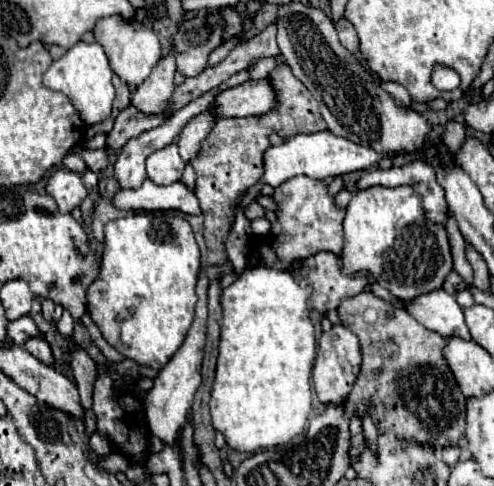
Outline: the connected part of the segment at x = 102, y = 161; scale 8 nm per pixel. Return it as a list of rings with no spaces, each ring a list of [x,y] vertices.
[[[78,145],[74,151],[82,155],[82,159],[88,165],[88,169],[92,169],[94,173],[100,173],[108,165],[108,157],[106,157],[106,151],[104,149],[102,151],[100,149],[98,151],[88,151],[88,149],[82,149],[82,145]]]

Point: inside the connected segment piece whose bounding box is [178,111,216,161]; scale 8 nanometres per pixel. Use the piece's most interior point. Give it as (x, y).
(191, 137)

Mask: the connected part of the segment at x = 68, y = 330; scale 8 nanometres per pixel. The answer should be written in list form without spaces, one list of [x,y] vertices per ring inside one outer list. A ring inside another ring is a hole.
[[[64,311],[62,319],[58,321],[58,333],[60,333],[62,337],[66,337],[66,339],[72,339],[72,333],[74,333],[74,319],[72,319],[72,315],[70,315],[68,311]]]

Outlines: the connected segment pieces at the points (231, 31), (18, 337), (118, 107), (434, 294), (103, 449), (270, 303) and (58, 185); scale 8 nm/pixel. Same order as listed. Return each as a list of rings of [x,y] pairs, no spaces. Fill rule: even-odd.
[[[224,7],[222,15],[224,15],[224,21],[226,21],[226,35],[224,35],[224,39],[228,39],[232,35],[242,37],[244,35],[244,19],[242,19],[242,15],[238,15],[232,7]]]
[[[28,315],[10,321],[8,327],[6,327],[6,331],[8,331],[8,337],[10,337],[14,343],[18,343],[18,345],[24,345],[24,341],[26,341],[30,335],[38,335],[38,337],[40,337],[40,331],[38,331],[36,323],[34,323]]]
[[[114,77],[114,87],[116,87],[116,99],[114,99],[114,107],[112,107],[112,113],[120,113],[122,109],[126,109],[130,105],[130,99],[132,99],[132,93],[128,89],[126,83],[122,83],[118,77]]]
[[[434,289],[426,295],[418,295],[410,301],[402,301],[404,309],[424,327],[440,333],[442,337],[458,335],[470,339],[468,327],[464,323],[464,313],[458,307],[454,295],[444,289]]]
[[[92,433],[90,437],[90,449],[96,453],[96,455],[106,455],[106,453],[112,453],[114,449],[110,447],[110,443],[106,443],[106,439],[102,439],[98,433]]]
[[[248,267],[230,287],[222,291],[222,309],[224,315],[220,319],[222,335],[220,335],[220,355],[218,355],[218,367],[216,367],[216,379],[212,387],[212,397],[210,397],[210,413],[212,413],[212,425],[224,433],[226,443],[236,449],[236,451],[256,451],[256,449],[266,449],[266,447],[278,447],[288,443],[292,437],[306,433],[310,421],[320,413],[326,406],[322,405],[316,397],[312,384],[312,370],[314,367],[314,357],[316,357],[316,337],[314,337],[314,325],[310,321],[310,309],[308,309],[308,297],[310,297],[310,287],[300,287],[290,271],[276,271],[270,267]]]
[[[68,169],[54,171],[48,179],[46,189],[54,197],[62,213],[72,213],[72,209],[76,209],[88,197],[88,189],[82,183],[80,173]]]

